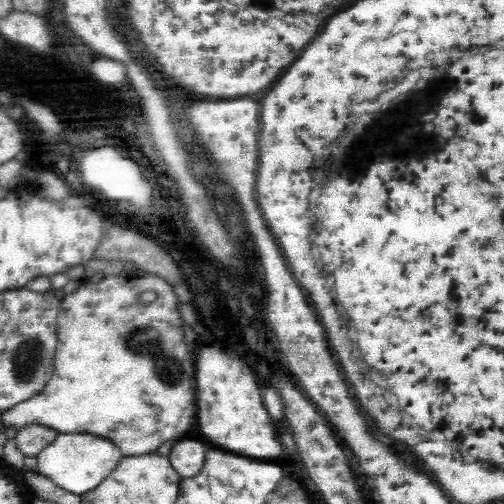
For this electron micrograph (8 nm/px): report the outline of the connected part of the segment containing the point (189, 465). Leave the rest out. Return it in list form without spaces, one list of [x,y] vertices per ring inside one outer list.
[[[182,440],[180,444],[170,446],[170,450],[166,450],[166,456],[170,458],[170,465],[174,466],[178,477],[188,479],[197,476],[204,468],[206,450],[208,446],[202,442]]]

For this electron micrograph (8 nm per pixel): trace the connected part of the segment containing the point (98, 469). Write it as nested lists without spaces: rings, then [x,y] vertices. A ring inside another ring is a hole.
[[[90,433],[58,434],[38,454],[38,473],[54,482],[59,488],[81,496],[97,488],[123,459],[121,450],[105,437]]]

